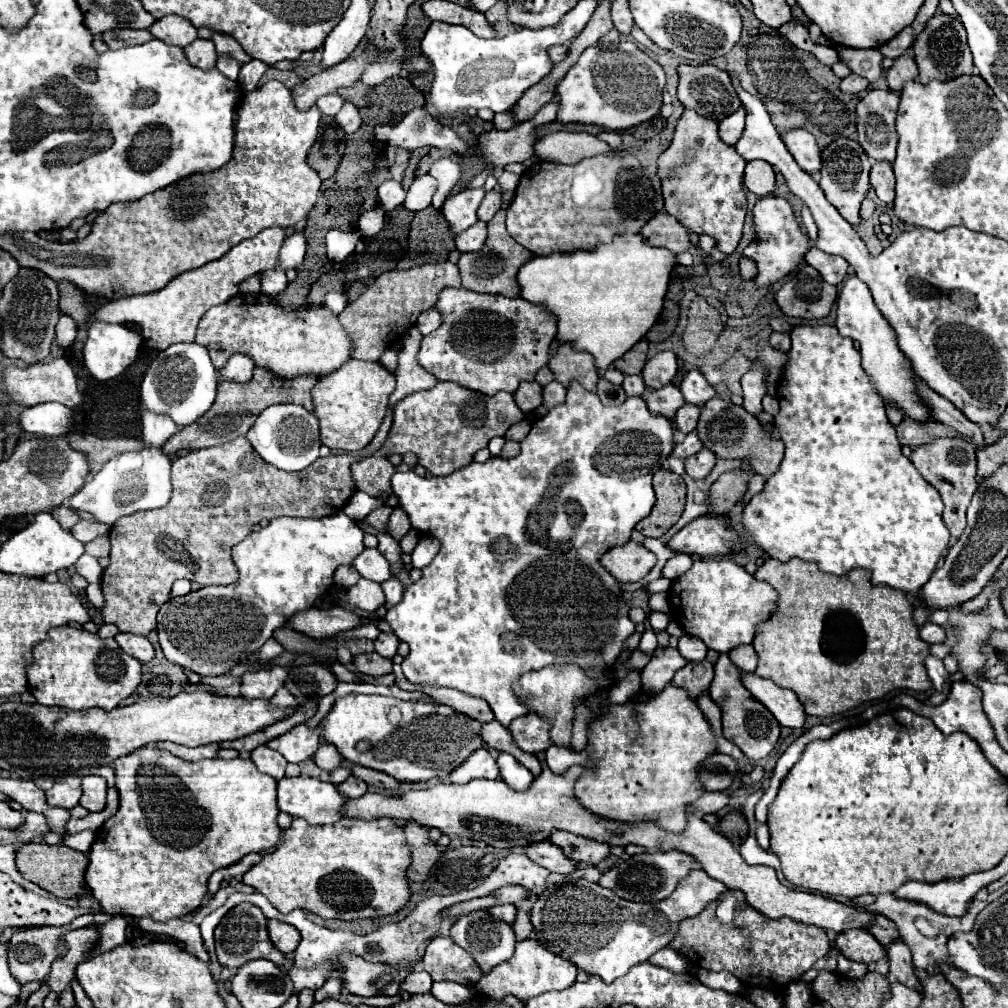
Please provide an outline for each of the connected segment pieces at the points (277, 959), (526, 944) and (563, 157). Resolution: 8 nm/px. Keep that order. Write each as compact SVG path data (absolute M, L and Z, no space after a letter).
M242 902L238 906L234 906L216 926L216 954L218 954L218 962L222 966L230 966L230 968L240 968L250 960L256 958L266 958L270 962L274 962L276 966L290 966L290 958L286 958L282 952L278 952L274 948L274 944L268 938L266 932L266 916L260 912L258 906L252 906L248 902Z
M522 940L516 944L516 952L510 960L494 966L488 974L484 974L478 980L478 990L486 996L492 996L492 1000L502 1000L504 996L516 996L518 1000L526 1002L534 996L540 996L550 990L564 990L576 982L576 966L544 946L540 946L536 940Z
M560 130L560 132L552 132L552 134L546 134L544 138L540 138L534 144L534 154L540 160L548 160L548 162L576 164L584 158L592 158L598 154L614 156L616 152L612 148L608 148L608 144L598 140L598 136L594 136L594 134Z

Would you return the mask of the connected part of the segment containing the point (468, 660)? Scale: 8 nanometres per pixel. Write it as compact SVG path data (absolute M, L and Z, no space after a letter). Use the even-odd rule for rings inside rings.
M572 382L572 386L568 388L568 394L566 394L566 404L552 408L546 416L542 416L540 420L536 420L532 424L532 430L520 442L520 454L516 458L504 460L500 456L496 456L496 458L492 456L484 464L472 462L460 470L454 470L448 476L426 478L426 476L414 474L414 470L396 472L392 476L392 492L398 496L398 508L402 508L408 514L414 530L422 532L424 536L434 536L440 540L440 552L426 568L422 568L422 578L418 582L414 582L410 588L406 588L404 598L396 606L388 608L388 612L386 612L386 622L392 626L394 634L410 646L410 654L402 662L404 676L410 682L430 682L434 686L456 688L464 694L482 698L492 708L496 720L508 728L508 724L512 720L516 720L528 712L526 706L522 706L512 692L512 680L516 676L520 676L522 672L540 670L550 664L568 664L568 662L578 664L588 672L590 670L600 672L604 668L610 668L616 662L616 656L622 652L624 640L634 632L634 622L628 618L630 606L626 602L620 604L622 592L616 592L616 618L614 616L588 616L588 582L586 582L586 576L580 572L582 562L578 558L578 550L584 544L592 544L592 548L596 548L596 552L592 552L592 560L588 560L588 568L592 568L592 572L596 572L596 576L600 576L600 580L604 580L604 584L608 584L608 588L616 588L616 580L602 568L600 556L614 546L626 544L630 540L630 532L636 526L636 522L640 522L642 518L646 518L650 514L650 510L656 502L654 490L652 490L652 476L658 470L660 462L672 454L672 446L674 446L672 422L664 416L652 416L646 408L644 398L628 398L620 406L604 406L600 402L598 394L584 390L578 382Z

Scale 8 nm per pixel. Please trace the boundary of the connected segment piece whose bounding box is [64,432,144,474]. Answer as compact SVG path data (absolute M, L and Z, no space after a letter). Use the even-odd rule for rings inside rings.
M64 434L68 444L86 456L90 474L96 474L110 458L130 452L130 450L142 450L144 440L132 438L132 436L120 436L120 438L98 438L94 434Z

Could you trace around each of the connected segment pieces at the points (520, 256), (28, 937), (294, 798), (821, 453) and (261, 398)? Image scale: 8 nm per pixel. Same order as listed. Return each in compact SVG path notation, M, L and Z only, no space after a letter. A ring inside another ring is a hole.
M500 208L494 218L486 224L488 226L488 238L486 244L480 252L472 252L468 256L460 256L458 260L458 270L462 276L462 286L474 292L484 292L484 294L502 294L508 298L518 298L520 296L520 286L518 286L518 270L524 266L528 260L532 260L532 252L528 252L524 246L520 246L506 230L506 210Z
M42 926L16 932L8 946L8 964L12 976L20 984L24 984L42 980L46 974L50 974L52 962L66 952L62 934L66 934L68 930L70 926Z
M298 776L298 778L282 778L278 782L278 808L290 816L300 816L308 824L332 824L340 820L340 806L346 802L346 796L338 792L336 784L324 782L320 778Z
M806 324L806 326L796 326L790 334L792 338L792 348L788 352L788 364L784 370L784 378L780 380L778 386L778 400L780 400L780 412L776 414L774 422L780 428L780 436L782 442L786 444L786 454L784 460L780 464L780 468L766 480L762 492L754 494L750 498L750 502L744 506L742 512L742 526L744 532L750 536L750 540L762 548L770 558L776 558L780 562L788 562L790 558L802 558L808 562L816 562L820 566L822 572L830 572L836 576L844 576L854 568L864 568L870 570L870 582L876 584L886 584L904 592L916 592L920 590L922 584L928 582L928 578L932 576L938 558L944 554L948 540L950 540L950 532L942 522L942 500L940 494L934 486L930 486L914 468L914 464L902 454L900 450L900 442L896 438L896 428L888 422L886 412L884 412L884 400L880 400L880 396L876 396L876 390L872 388L872 382L868 380L862 364L860 364L860 352L854 348L850 338L844 338L838 334L838 330L834 326L828 324Z
M256 368L252 380L246 384L220 382L212 408L200 420L188 424L188 428L182 428L174 436L170 436L170 440L164 444L162 452L166 456L174 456L178 450L200 450L200 448L210 448L210 446L220 446L224 442L230 442L230 440L246 434L250 430L250 426L254 424L256 416L270 404L292 402L292 404L300 404L312 412L314 402L312 402L310 390L314 388L316 382L318 382L316 376L296 376L292 380L282 380L282 378L274 376L272 372L268 372L266 368Z

